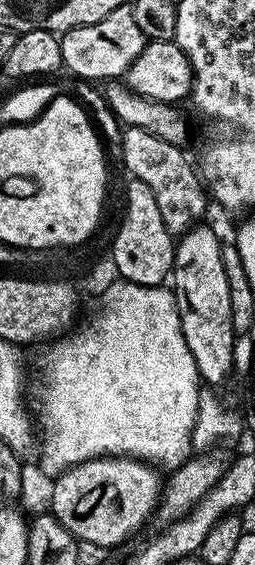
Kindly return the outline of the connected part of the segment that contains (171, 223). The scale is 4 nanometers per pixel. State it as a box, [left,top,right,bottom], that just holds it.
[121,127,207,239]

